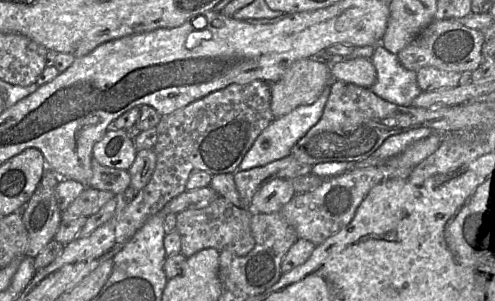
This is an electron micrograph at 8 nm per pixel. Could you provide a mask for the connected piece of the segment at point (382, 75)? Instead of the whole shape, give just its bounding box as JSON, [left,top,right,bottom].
[369,44,422,106]

